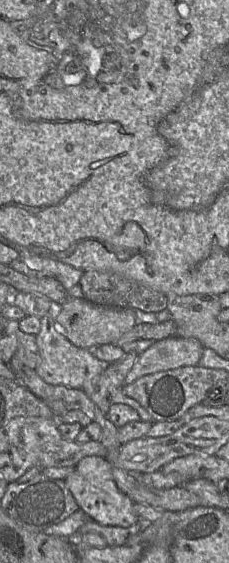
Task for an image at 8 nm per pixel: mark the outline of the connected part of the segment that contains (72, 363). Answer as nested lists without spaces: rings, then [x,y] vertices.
[[[55,312],[42,317],[40,322],[41,329],[36,335],[39,353],[35,371],[46,383],[83,389],[87,383],[101,374],[105,364],[96,358],[91,350],[77,347],[69,341],[55,321]]]

